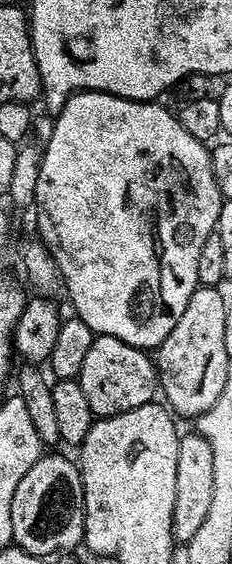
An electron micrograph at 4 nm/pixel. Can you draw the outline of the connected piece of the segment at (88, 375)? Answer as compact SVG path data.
M107 334L97 335L92 340L92 348L88 348L88 356L76 380L80 388L84 388L88 408L92 408L98 418L111 418L120 412L132 412L132 408L140 408L155 401L160 390L155 359L147 351L132 344L124 344L124 340L116 340L116 336Z

